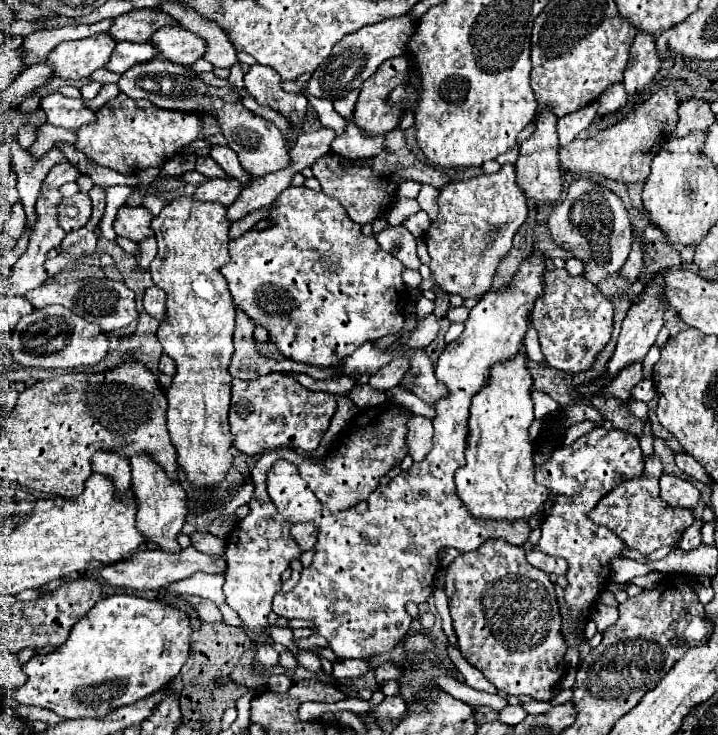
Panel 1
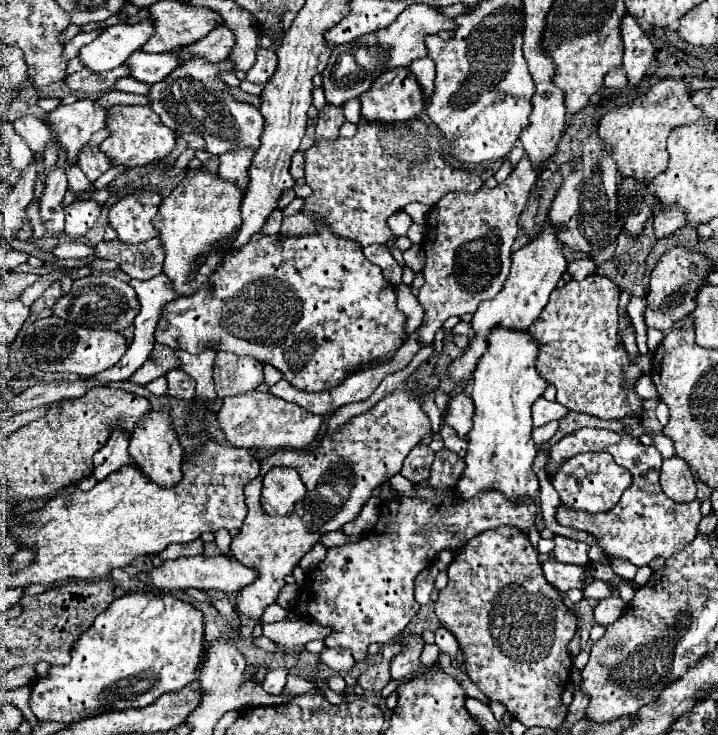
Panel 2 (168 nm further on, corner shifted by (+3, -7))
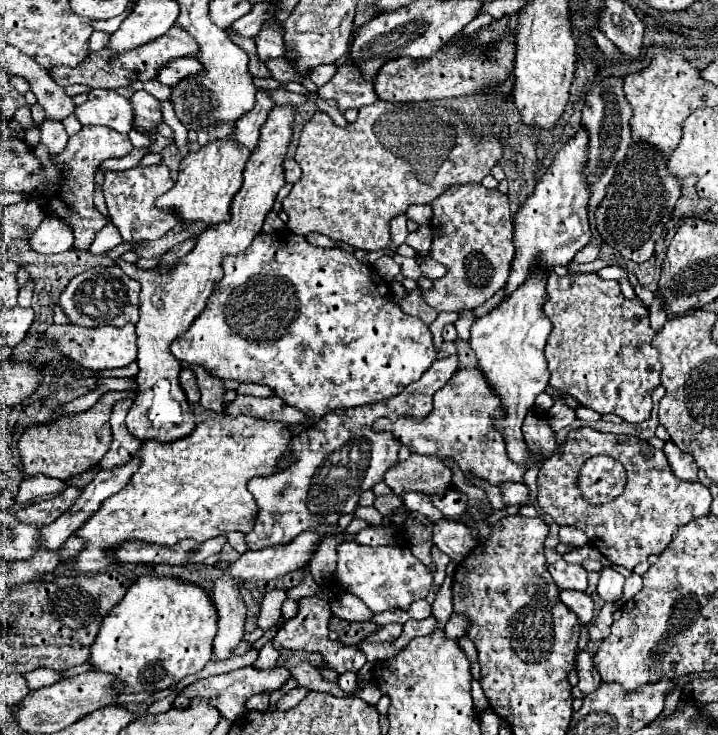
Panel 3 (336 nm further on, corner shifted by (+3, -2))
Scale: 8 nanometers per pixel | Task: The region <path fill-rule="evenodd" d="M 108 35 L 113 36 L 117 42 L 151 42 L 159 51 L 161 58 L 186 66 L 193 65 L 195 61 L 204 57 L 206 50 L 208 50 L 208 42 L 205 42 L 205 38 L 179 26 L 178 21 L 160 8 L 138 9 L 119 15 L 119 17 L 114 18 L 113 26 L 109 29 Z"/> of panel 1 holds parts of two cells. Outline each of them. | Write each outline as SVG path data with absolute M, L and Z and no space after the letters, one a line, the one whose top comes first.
M144 8L114 18L113 26L109 29L108 35L113 36L117 42L148 43L151 41L152 35L156 34L156 31L166 26L178 27L179 22L160 8Z
M181 26L161 27L152 35L150 42L157 48L161 58L186 66L204 57L208 50L205 38Z

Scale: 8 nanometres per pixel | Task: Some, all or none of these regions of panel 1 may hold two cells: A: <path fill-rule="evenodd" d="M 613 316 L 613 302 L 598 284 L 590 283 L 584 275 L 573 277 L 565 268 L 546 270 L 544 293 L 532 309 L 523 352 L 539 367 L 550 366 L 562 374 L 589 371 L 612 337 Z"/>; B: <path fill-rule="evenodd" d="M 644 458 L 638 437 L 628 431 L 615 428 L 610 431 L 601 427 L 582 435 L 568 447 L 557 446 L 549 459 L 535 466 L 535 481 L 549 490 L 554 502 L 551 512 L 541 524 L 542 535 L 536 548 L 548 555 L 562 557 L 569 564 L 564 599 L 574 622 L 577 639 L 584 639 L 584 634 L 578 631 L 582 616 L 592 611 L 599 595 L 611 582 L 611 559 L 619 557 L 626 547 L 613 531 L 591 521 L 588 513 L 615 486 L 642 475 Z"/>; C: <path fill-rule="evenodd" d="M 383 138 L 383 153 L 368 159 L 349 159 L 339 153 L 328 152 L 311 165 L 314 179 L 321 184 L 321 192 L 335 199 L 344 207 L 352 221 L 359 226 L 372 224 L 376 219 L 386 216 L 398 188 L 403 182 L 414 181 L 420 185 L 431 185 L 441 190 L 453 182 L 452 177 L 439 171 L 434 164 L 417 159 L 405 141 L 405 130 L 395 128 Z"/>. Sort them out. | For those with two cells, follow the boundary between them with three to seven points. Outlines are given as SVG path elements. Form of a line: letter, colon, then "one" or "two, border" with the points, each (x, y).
A: two, border (532, 323), (540, 350), (548, 365)
B: one
C: one

